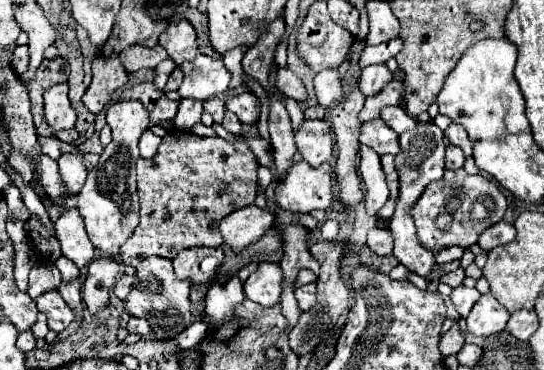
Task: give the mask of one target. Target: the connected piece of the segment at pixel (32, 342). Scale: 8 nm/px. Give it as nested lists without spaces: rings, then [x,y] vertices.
[[[22,331],[22,333],[18,335],[18,347],[20,347],[20,351],[24,351],[24,353],[28,353],[28,351],[32,351],[32,349],[36,347],[36,339],[34,339],[32,331]]]

